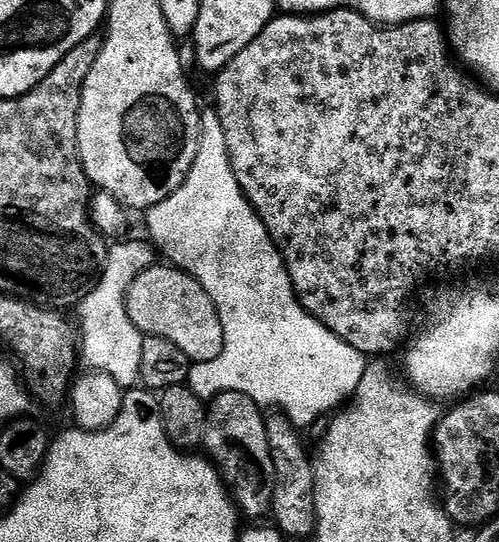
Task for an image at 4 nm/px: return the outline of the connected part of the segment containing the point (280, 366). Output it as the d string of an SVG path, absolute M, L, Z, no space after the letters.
M202 112L201 146L189 178L179 191L175 191L175 195L148 209L147 217L147 237L156 252L160 256L162 253L166 257L162 258L172 268L191 274L199 282L215 303L223 323L223 351L219 351L215 359L198 361L189 366L188 387L199 395L201 401L208 403L220 393L239 391L262 411L276 411L302 431L308 430L309 425L320 416L332 414L348 402L359 387L359 379L363 379L367 358L355 351L355 347L343 343L339 335L332 333L299 303L276 243L235 179L227 139L216 112Z

